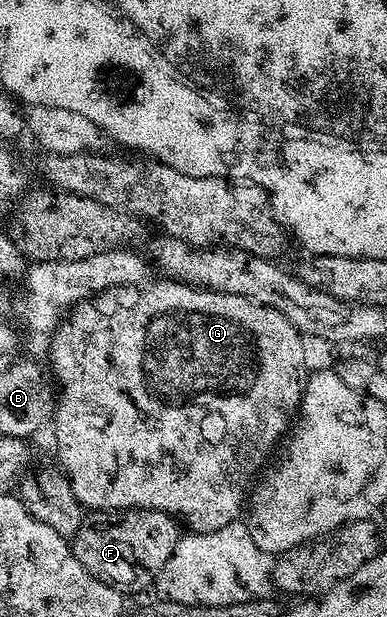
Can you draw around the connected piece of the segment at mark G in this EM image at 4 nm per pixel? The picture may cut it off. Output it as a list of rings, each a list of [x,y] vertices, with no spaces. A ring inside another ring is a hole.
[[[177,279],[161,280],[151,280],[141,287],[108,289],[81,301],[69,310],[68,316],[49,338],[51,341],[48,369],[56,382],[52,426],[54,425],[54,441],[58,444],[57,464],[68,479],[72,495],[76,495],[83,510],[155,509],[180,519],[187,530],[196,533],[220,531],[220,527],[228,527],[228,523],[239,520],[248,490],[259,476],[260,470],[267,464],[266,456],[269,455],[270,448],[272,453],[275,446],[283,440],[292,418],[298,412],[298,404],[302,401],[302,392],[308,376],[306,349],[302,346],[304,338],[296,327],[292,327],[292,323],[288,323],[288,319],[284,319],[284,315],[280,315],[280,311],[264,307],[251,297],[213,293],[211,289],[183,285]]]

